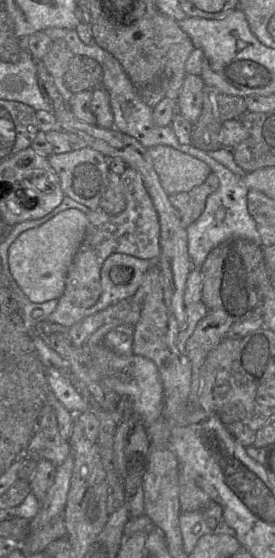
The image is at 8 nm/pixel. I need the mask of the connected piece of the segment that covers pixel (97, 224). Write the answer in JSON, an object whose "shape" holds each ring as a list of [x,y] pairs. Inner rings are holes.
{"shape":[[[127,167],[120,178],[126,198],[125,209],[116,215],[107,214],[101,208],[86,214],[88,225],[85,237],[67,273],[64,296],[82,308],[92,307],[100,298],[100,272],[108,256],[122,253],[150,261],[157,261],[160,256],[159,218],[140,173]]]}

